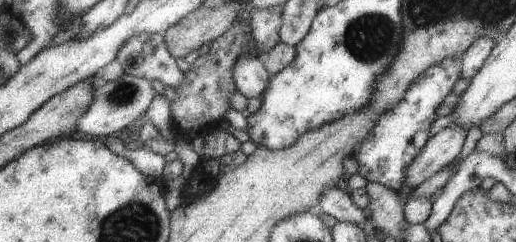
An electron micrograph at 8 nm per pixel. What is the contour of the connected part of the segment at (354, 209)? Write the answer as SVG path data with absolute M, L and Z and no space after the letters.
M338 188L327 189L316 210L333 215L339 222L354 223L355 225L363 223L371 212L369 209L358 207L349 193Z

